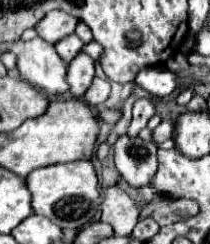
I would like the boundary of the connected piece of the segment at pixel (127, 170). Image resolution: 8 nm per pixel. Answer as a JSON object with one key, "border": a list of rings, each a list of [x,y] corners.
{"border":[[[121,135],[113,143],[115,167],[125,179],[151,179],[157,171],[157,145],[141,137]]]}

